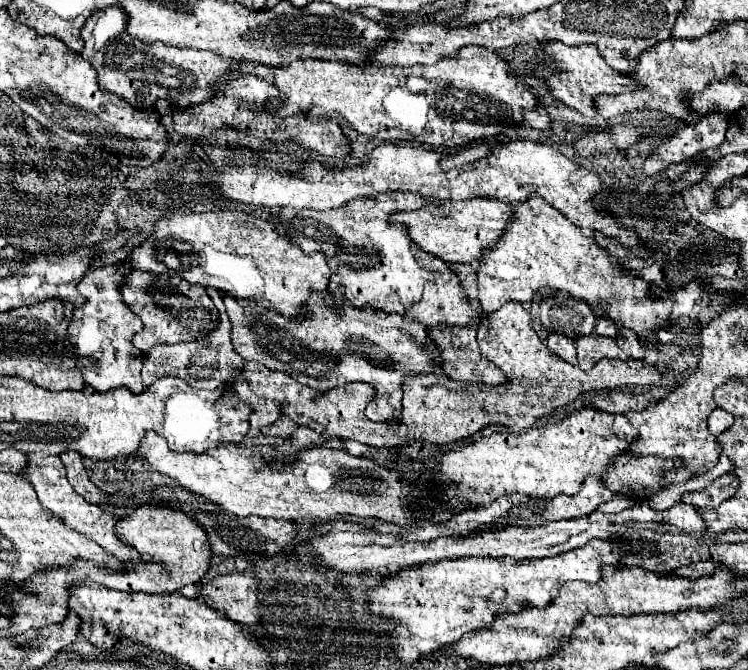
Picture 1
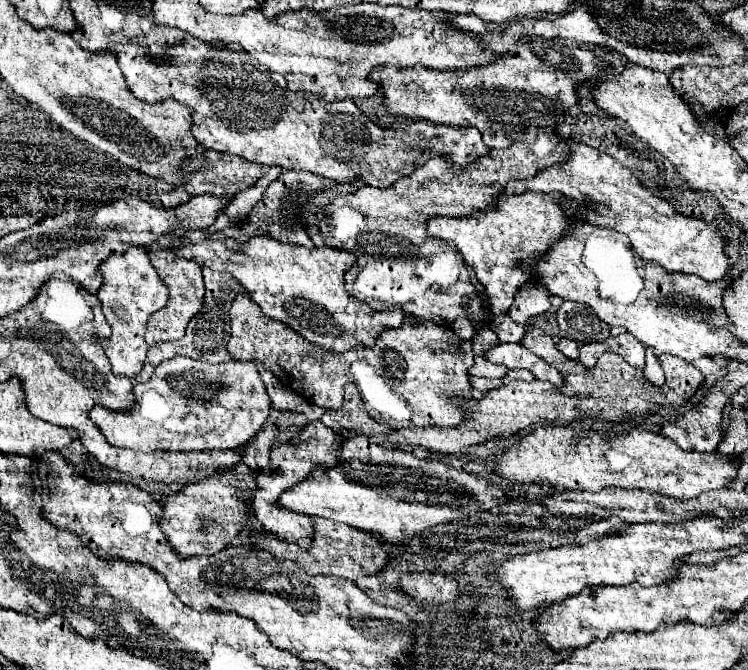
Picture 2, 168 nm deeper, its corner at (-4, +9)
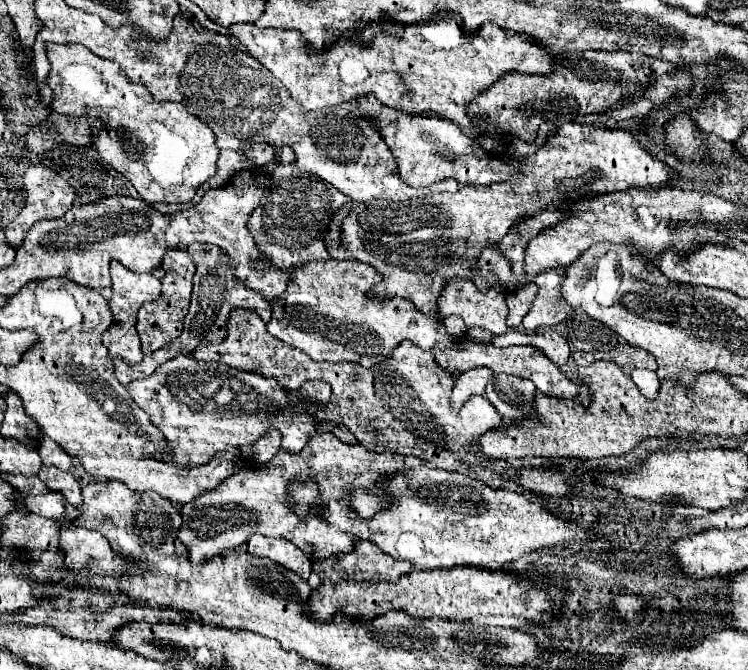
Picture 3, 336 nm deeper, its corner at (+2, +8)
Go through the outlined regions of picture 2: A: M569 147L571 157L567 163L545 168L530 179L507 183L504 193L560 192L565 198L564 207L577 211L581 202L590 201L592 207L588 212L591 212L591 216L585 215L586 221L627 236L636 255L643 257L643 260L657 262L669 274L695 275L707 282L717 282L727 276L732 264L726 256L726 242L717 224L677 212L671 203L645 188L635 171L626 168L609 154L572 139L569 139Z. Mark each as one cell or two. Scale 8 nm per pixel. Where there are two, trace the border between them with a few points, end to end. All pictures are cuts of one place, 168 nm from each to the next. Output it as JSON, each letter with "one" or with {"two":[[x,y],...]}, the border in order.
{"A":"one"}

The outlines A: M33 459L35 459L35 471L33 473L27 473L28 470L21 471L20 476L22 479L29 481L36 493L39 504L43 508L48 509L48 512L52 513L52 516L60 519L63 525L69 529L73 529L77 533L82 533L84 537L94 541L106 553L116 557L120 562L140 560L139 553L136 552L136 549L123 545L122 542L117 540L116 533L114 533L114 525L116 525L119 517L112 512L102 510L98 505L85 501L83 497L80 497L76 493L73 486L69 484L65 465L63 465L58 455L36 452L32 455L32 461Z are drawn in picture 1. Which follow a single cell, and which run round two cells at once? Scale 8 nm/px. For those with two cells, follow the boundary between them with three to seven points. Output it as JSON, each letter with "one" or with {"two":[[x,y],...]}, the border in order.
{"A":"one"}

